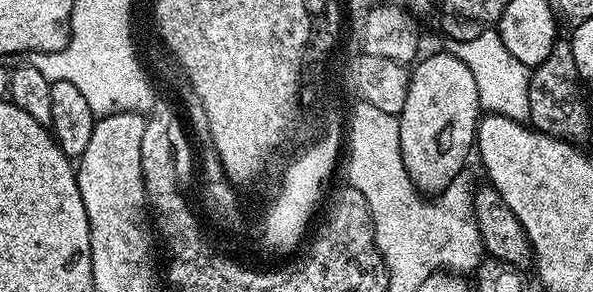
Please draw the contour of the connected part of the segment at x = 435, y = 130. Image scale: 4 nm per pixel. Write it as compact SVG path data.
M440 50L436 56L423 58L409 72L405 106L397 117L399 145L405 170L415 187L424 194L438 194L464 171L463 163L476 147L477 124L474 119L462 120L455 113L455 84L447 80L447 52Z

